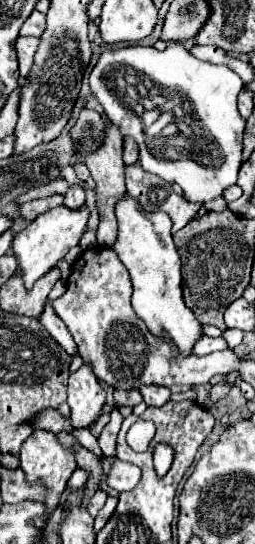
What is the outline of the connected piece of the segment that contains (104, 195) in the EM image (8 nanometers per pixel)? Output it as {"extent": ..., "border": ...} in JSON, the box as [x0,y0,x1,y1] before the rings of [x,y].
{"extent":[85,124,127,248],"border":[[[109,124],[107,126],[107,138],[103,142],[103,146],[95,152],[89,154],[85,158],[87,168],[91,170],[91,178],[97,182],[97,212],[101,216],[101,224],[97,230],[97,244],[111,248],[117,242],[117,218],[115,218],[115,204],[127,194],[125,188],[125,164],[123,164],[123,136],[119,134],[119,130]]]}

